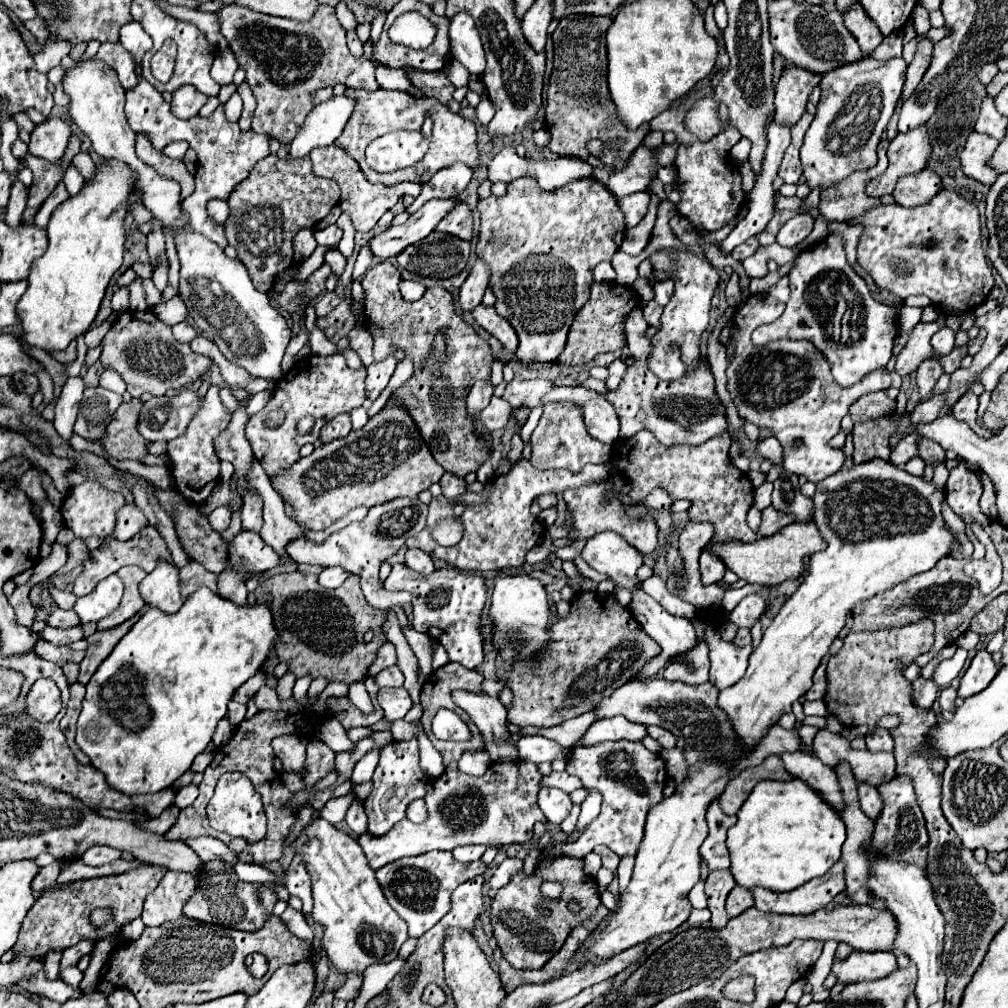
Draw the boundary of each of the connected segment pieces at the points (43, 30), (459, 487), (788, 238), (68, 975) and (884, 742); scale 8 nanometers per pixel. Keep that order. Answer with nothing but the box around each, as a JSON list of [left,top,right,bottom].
[[25,16,49,42],[441,472,467,500],[777,212,813,246],[61,966,83,988],[865,730,894,752]]

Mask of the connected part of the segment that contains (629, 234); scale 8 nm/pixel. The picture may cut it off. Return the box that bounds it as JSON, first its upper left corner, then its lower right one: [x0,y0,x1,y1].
[620,188,659,256]

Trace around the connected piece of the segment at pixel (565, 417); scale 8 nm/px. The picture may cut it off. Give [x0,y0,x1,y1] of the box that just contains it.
[531,404,612,472]

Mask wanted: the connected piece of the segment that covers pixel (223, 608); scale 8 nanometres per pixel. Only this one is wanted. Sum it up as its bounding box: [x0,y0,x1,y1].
[77,588,275,796]

